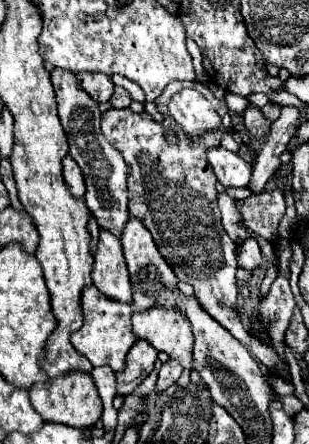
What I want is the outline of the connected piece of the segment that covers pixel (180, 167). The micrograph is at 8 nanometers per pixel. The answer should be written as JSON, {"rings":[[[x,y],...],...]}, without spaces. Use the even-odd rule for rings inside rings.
{"rings":[[[175,81],[175,83],[169,83],[169,87],[159,95],[157,99],[157,109],[165,115],[163,123],[155,123],[145,111],[143,113],[133,113],[131,109],[109,109],[107,113],[101,115],[101,131],[103,135],[107,137],[107,141],[117,149],[121,151],[125,163],[127,163],[127,169],[129,169],[129,175],[127,175],[127,187],[129,187],[129,213],[133,217],[139,217],[147,229],[151,231],[153,235],[153,241],[159,249],[159,253],[165,257],[165,261],[171,265],[171,269],[175,271],[175,275],[179,277],[179,281],[187,281],[193,285],[195,289],[195,299],[199,301],[199,305],[217,321],[221,323],[237,341],[241,341],[249,351],[251,355],[261,361],[269,371],[273,371],[277,377],[285,379],[287,383],[291,383],[291,373],[287,369],[287,363],[279,357],[279,353],[263,343],[257,335],[253,335],[249,329],[243,327],[241,319],[239,319],[239,313],[235,311],[237,307],[237,281],[235,281],[235,267],[237,267],[237,247],[235,243],[231,243],[231,239],[227,239],[227,233],[223,231],[223,225],[221,225],[221,215],[219,215],[219,205],[217,205],[217,191],[215,191],[215,185],[217,185],[217,178],[215,173],[211,171],[211,165],[207,163],[207,151],[211,147],[219,147],[224,133],[231,133],[233,131],[233,121],[231,121],[231,115],[229,115],[229,109],[223,101],[219,101],[213,91],[205,85],[201,85],[199,81]],[[185,87],[191,87],[191,89],[197,89],[199,93],[203,93],[211,103],[213,107],[217,109],[217,113],[221,115],[221,129],[211,133],[211,135],[205,135],[201,139],[201,143],[187,143],[185,139],[185,133],[181,131],[181,127],[173,121],[173,117],[169,115],[167,111],[167,103],[169,99],[185,89]],[[167,131],[173,131],[175,137],[177,137],[177,143],[169,143],[165,133]]]}

